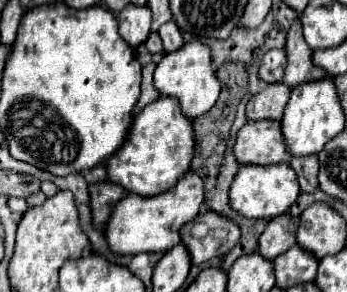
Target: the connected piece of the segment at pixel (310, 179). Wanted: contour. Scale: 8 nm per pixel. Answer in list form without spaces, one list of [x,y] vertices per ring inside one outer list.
[[[295,157],[289,161],[289,165],[297,173],[303,193],[313,193],[319,187],[319,181],[317,181],[319,161],[317,161],[317,157]]]

